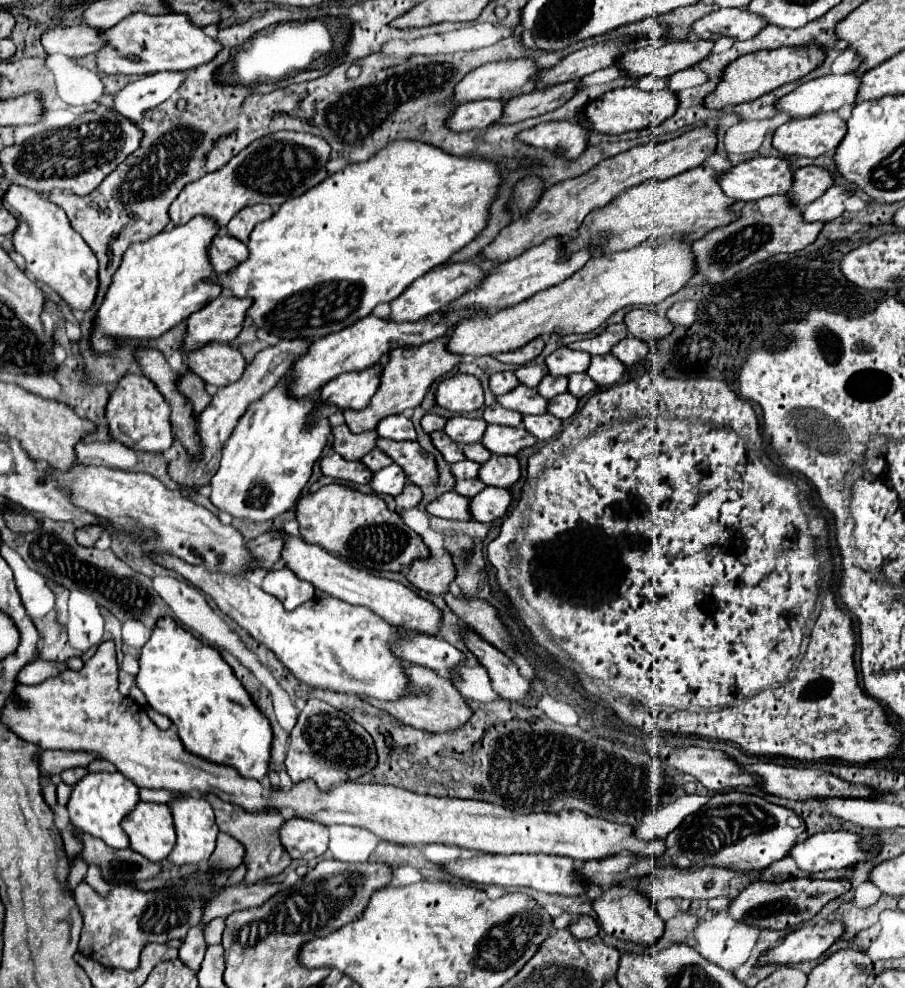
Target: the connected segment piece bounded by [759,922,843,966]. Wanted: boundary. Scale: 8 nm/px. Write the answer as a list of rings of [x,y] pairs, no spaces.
[[[821,922],[789,932],[777,946],[761,952],[759,966],[765,964],[797,964],[817,960],[843,932],[839,922]]]

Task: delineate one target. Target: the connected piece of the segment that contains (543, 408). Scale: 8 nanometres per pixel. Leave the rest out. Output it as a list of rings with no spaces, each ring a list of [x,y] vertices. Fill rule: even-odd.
[[[519,384],[515,390],[497,396],[497,402],[507,408],[507,410],[517,410],[521,414],[545,414],[547,412],[547,400],[543,400],[543,396],[539,396],[533,388],[527,388],[523,384]]]

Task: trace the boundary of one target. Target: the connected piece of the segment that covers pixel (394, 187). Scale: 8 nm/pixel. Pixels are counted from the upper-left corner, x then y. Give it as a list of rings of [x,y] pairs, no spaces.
[[[409,140],[393,142],[387,148],[383,148],[379,154],[369,158],[367,162],[347,164],[343,170],[327,176],[327,180],[319,182],[317,186],[313,186],[305,194],[283,202],[279,206],[279,210],[269,220],[265,220],[263,224],[257,224],[257,228],[251,232],[249,258],[243,260],[241,264],[237,264],[233,268],[233,272],[229,272],[225,276],[211,278],[211,282],[219,284],[223,290],[231,290],[233,296],[251,298],[253,304],[247,310],[247,318],[257,328],[267,328],[267,332],[271,332],[279,340],[297,340],[297,338],[299,340],[313,340],[313,338],[317,340],[317,338],[323,338],[331,332],[339,332],[339,330],[359,322],[361,318],[369,316],[377,304],[395,300],[411,282],[415,282],[425,272],[433,270],[435,266],[447,262],[455,252],[459,252],[465,244],[469,244],[485,228],[485,222],[489,216],[489,204],[497,196],[499,182],[501,182],[501,176],[499,176],[499,170],[495,168],[493,162],[475,160],[475,158],[461,158],[461,156],[447,156],[447,152],[433,148],[431,144],[423,144],[423,142],[409,142]]]

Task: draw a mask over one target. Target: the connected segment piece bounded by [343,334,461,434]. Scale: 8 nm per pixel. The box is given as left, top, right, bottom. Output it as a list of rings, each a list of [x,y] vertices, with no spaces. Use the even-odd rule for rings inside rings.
[[[441,336],[441,338],[435,338],[427,344],[421,344],[421,346],[407,346],[407,348],[395,348],[391,354],[393,354],[393,360],[387,362],[385,370],[383,370],[383,378],[381,378],[381,384],[375,392],[375,396],[371,398],[369,406],[365,410],[345,410],[345,420],[347,420],[347,426],[353,434],[359,434],[359,432],[365,432],[365,430],[375,430],[377,424],[391,416],[391,414],[403,414],[405,410],[415,410],[425,394],[429,392],[431,384],[445,376],[447,372],[451,372],[459,362],[461,362],[461,356],[459,354],[453,354],[449,352],[447,348],[447,340],[449,336]]]

